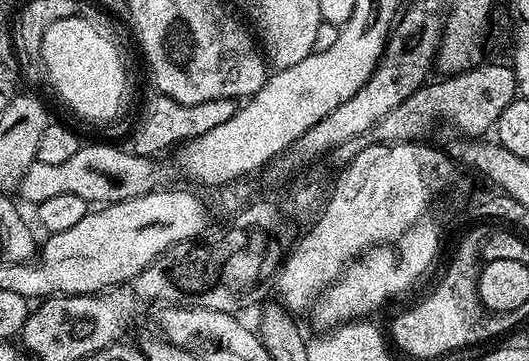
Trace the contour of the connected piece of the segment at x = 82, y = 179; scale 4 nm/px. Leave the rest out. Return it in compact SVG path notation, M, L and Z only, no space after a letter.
M85 143L64 163L33 161L31 167L27 167L27 175L23 175L20 183L20 200L30 201L30 206L35 207L43 203L43 199L52 199L54 195L79 195L79 199L100 207L112 205L114 201L135 199L147 195L162 184L161 169L157 164L154 158L140 157L128 148Z

